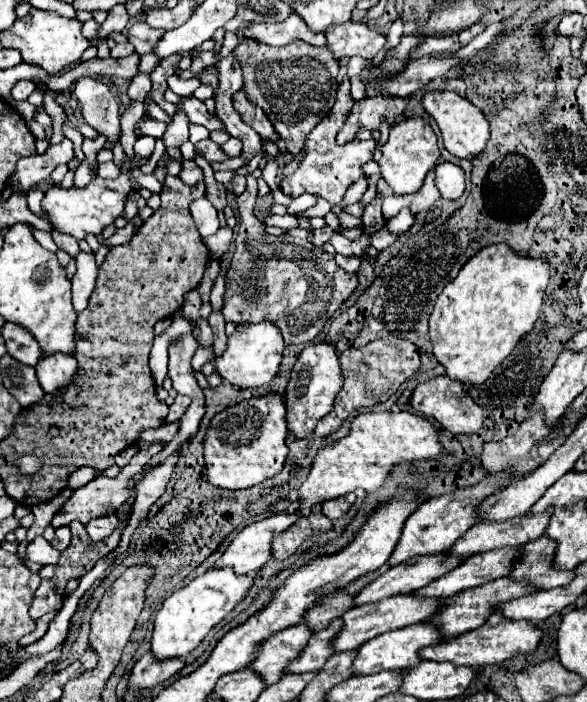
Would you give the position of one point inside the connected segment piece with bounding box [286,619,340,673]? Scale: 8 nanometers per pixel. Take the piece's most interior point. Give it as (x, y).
(316, 652)

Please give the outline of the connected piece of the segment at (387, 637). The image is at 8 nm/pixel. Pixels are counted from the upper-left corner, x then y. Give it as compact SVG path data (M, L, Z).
M416 623L416 625L404 627L404 629L388 631L388 633L380 635L380 637L374 637L372 641L366 641L356 651L356 659L352 663L352 675L372 675L372 673L380 673L380 671L406 669L408 665L416 665L416 661L420 661L418 649L422 649L426 645L440 643L440 641L442 641L442 637L428 623Z

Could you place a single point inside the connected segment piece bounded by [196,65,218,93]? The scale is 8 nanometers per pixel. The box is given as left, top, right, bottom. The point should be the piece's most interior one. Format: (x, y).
(209, 76)

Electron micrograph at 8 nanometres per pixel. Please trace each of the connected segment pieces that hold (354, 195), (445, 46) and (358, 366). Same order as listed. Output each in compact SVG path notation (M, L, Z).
M360 178L356 183L354 183L345 193L344 199L340 205L335 205L332 208L332 212L339 215L343 211L344 207L354 204L361 199L363 194L368 188L367 178Z
M424 37L420 41L420 45L416 49L412 49L410 57L412 59L420 59L424 55L430 55L430 53L454 53L456 49L460 49L462 43L458 41L452 41L452 39L440 39L440 37Z
M386 337L386 339L372 341L370 345L360 347L360 349L350 347L346 351L342 351L340 353L340 367L344 373L344 385L342 385L340 393L336 395L334 409L328 413L328 417L322 417L316 423L316 429L314 429L316 437L324 437L324 435L336 431L354 409L384 403L390 395L394 395L398 391L398 387L408 377L412 377L418 371L420 357L418 357L414 343L410 343L406 339L398 339L398 337Z

